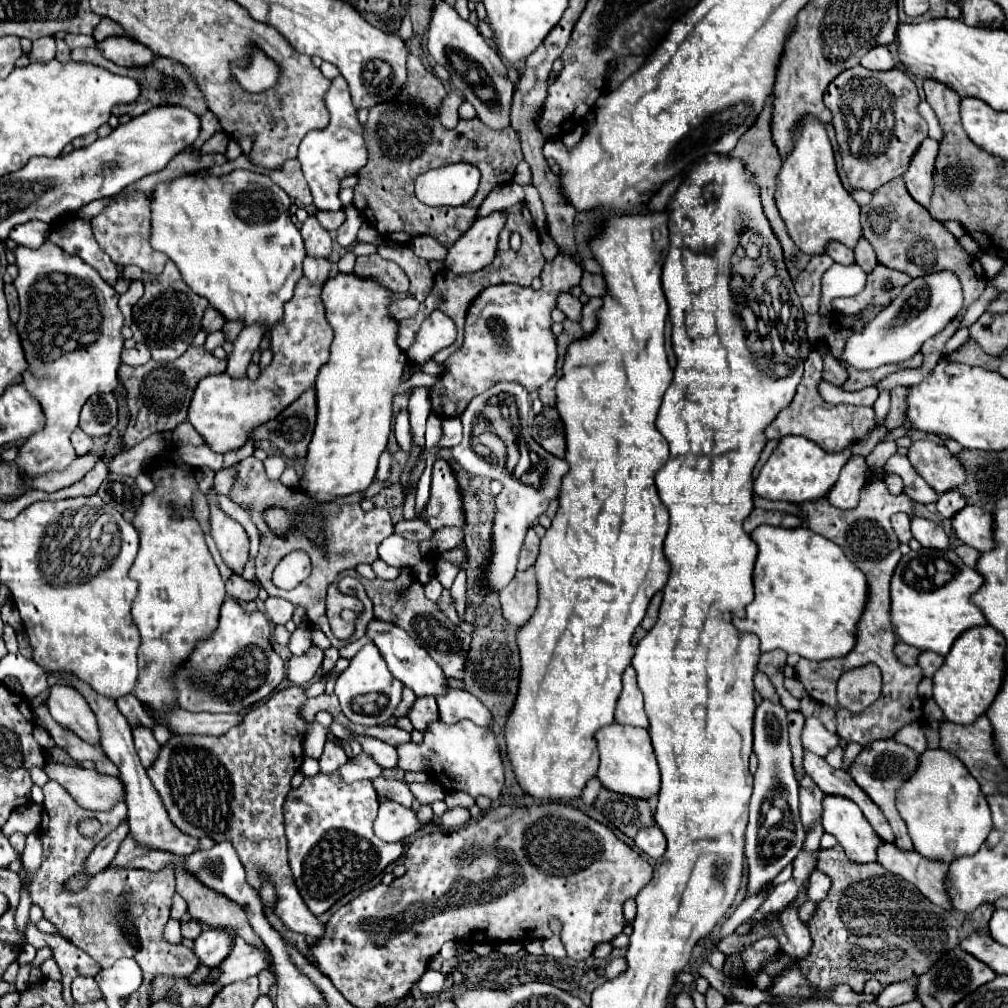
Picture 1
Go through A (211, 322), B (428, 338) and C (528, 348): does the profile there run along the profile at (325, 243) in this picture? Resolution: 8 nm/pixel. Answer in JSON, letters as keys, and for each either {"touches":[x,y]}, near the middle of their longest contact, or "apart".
{"A":"apart","B":"apart","C":"apart"}

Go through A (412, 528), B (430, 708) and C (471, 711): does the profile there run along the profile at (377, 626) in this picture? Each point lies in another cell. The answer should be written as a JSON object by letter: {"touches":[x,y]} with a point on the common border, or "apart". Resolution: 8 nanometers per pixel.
{"A":"apart","B":{"touches":[425,695]},"C":{"touches":[442,692]}}

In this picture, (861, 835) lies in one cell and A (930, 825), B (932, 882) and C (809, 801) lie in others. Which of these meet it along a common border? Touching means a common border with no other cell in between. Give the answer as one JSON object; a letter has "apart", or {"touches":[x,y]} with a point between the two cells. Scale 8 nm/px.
{"A":"apart","B":{"touches":[876,851]},"C":{"touches":[822,807]}}

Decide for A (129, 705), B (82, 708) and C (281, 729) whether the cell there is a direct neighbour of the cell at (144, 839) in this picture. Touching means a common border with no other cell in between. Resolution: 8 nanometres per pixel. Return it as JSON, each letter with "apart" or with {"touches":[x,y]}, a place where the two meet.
{"A":{"touches":[121,713]},"B":{"touches":[91,710]},"C":{"touches":[165,808]}}

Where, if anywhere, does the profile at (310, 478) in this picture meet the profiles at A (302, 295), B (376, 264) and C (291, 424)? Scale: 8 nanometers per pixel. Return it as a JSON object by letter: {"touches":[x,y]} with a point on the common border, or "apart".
{"A":{"touches":[332,334]},"B":{"touches":[375,280]},"C":{"touches":[314,422]}}

